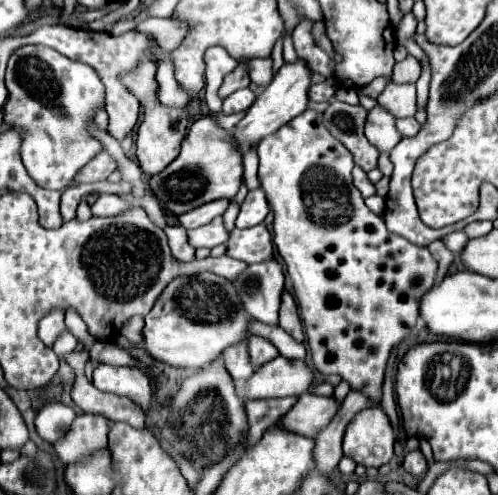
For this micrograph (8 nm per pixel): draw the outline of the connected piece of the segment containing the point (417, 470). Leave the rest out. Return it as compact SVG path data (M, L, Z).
M420 450L408 452L408 454L404 456L402 466L404 466L404 470L406 470L406 472L410 472L412 476L422 476L422 474L426 472L426 468L428 468L426 458L422 456L422 452L420 452Z

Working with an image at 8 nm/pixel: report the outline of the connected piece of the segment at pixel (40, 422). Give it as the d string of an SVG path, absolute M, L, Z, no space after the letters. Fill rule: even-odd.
M46 402L36 416L36 432L42 440L58 442L70 430L76 412L62 402Z

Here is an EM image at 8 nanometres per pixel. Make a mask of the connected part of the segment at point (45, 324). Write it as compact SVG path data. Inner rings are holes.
M54 308L52 312L48 312L40 322L38 322L38 336L46 346L52 346L54 340L58 338L58 334L66 330L64 324L64 312L60 308Z

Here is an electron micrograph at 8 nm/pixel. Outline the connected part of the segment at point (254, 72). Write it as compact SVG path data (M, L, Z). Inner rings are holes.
M252 58L248 60L248 76L252 82L256 82L258 86L268 86L268 82L274 78L272 74L272 58Z

